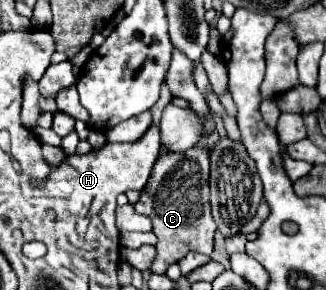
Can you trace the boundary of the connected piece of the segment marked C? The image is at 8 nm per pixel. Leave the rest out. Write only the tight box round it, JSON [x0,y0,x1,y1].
[134,145,216,273]

